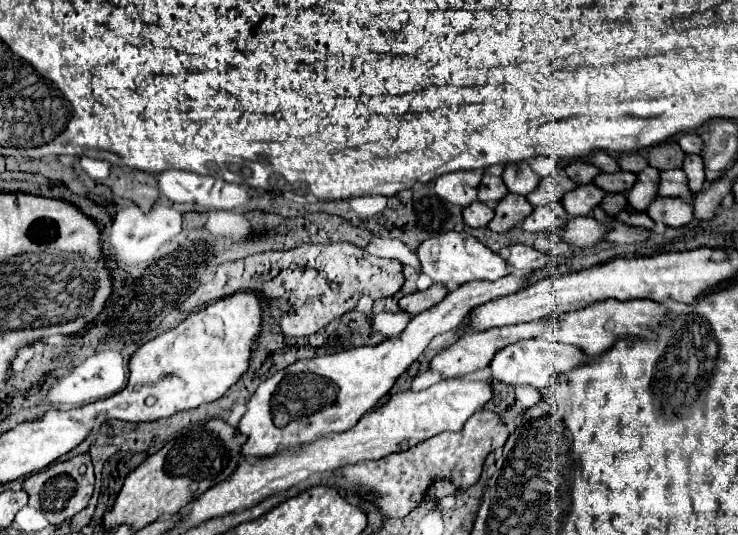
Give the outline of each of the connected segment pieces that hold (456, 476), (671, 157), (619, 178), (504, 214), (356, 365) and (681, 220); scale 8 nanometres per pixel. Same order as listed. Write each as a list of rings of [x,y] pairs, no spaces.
[[[480,409],[456,433],[442,431],[408,451],[392,453],[388,457],[382,457],[380,461],[366,461],[342,467],[340,475],[330,485],[336,485],[342,495],[346,495],[348,491],[358,493],[360,497],[370,495],[368,501],[374,501],[384,517],[404,517],[424,499],[442,499],[474,485],[480,477],[486,455],[504,445],[506,439],[508,427],[498,419],[498,415]]]
[[[664,141],[648,151],[648,163],[656,169],[672,169],[672,167],[682,167],[684,161],[684,151],[676,141]]]
[[[616,171],[616,173],[600,173],[594,179],[594,185],[604,189],[606,193],[624,193],[628,191],[636,181],[634,173],[628,171]]]
[[[508,193],[506,197],[502,197],[502,201],[496,203],[494,219],[488,223],[488,227],[498,233],[508,231],[516,223],[520,223],[530,211],[532,211],[532,205],[528,203],[528,199],[524,195]]]
[[[510,273],[496,281],[464,283],[450,291],[438,305],[418,313],[400,335],[390,337],[376,347],[354,347],[334,355],[302,359],[276,371],[248,399],[246,413],[236,425],[236,431],[246,435],[242,455],[268,457],[282,449],[312,443],[318,437],[330,437],[350,429],[356,419],[368,413],[376,401],[390,391],[394,381],[424,353],[436,335],[458,327],[476,305],[512,295],[528,287],[532,281],[534,277]]]
[[[656,197],[648,211],[646,211],[656,223],[664,223],[670,227],[680,227],[692,221],[692,205],[684,203],[680,197]]]

